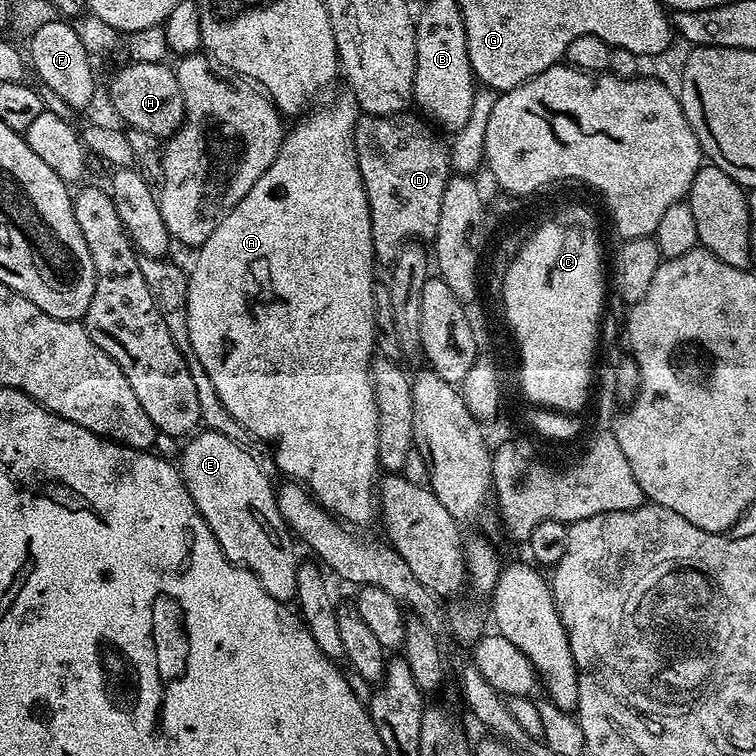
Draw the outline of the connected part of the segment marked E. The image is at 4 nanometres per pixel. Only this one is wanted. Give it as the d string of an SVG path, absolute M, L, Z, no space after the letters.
M200 430L188 442L178 460L180 476L225 558L231 564L249 568L258 582L262 582L262 590L266 590L270 598L295 601L298 582L297 545L276 505L274 484L268 481L267 474L247 452L247 447L226 438L226 434Z

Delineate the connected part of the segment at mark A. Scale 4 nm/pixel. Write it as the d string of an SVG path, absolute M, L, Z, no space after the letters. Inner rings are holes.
M341 90L333 104L319 104L305 111L293 123L297 124L287 129L278 154L266 174L262 174L262 178L250 186L242 202L229 208L212 229L210 238L195 249L196 261L192 264L192 272L190 268L187 273L188 333L190 346L194 354L198 354L198 362L202 362L202 370L206 370L210 382L214 382L214 390L218 390L218 398L222 398L222 406L226 406L226 410L230 410L230 414L242 422L249 437L269 440L276 447L276 464L288 475L285 477L289 481L303 484L337 520L348 526L357 526L368 524L372 519L375 521L378 516L378 406L374 406L374 386L370 386L370 366L376 348L372 297L372 219L352 137L356 122L362 115L360 106L347 90Z

